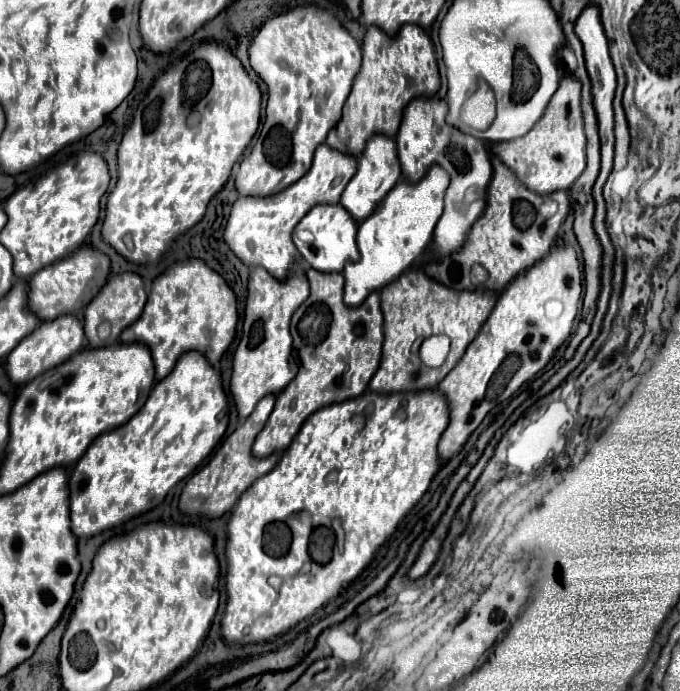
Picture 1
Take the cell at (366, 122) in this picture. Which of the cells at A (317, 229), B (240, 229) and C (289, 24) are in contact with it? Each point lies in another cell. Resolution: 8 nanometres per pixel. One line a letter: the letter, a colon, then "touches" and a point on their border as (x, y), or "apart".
A: apart
B: touches (340, 150)
C: touches (348, 94)

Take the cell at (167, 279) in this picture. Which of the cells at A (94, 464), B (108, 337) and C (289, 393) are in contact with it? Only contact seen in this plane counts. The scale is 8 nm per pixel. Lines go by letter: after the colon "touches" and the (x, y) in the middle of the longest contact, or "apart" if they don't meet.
A: touches (182, 353)
B: touches (137, 317)
C: apart

